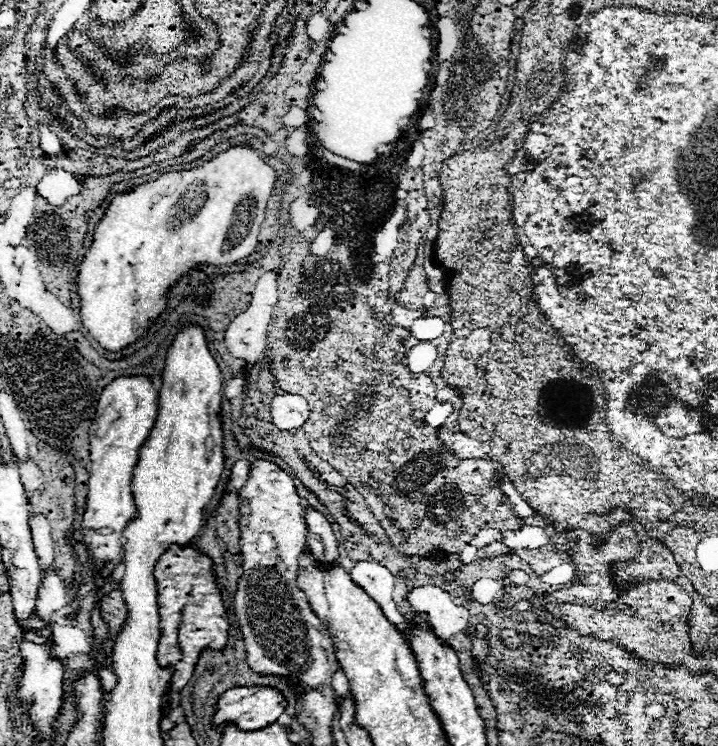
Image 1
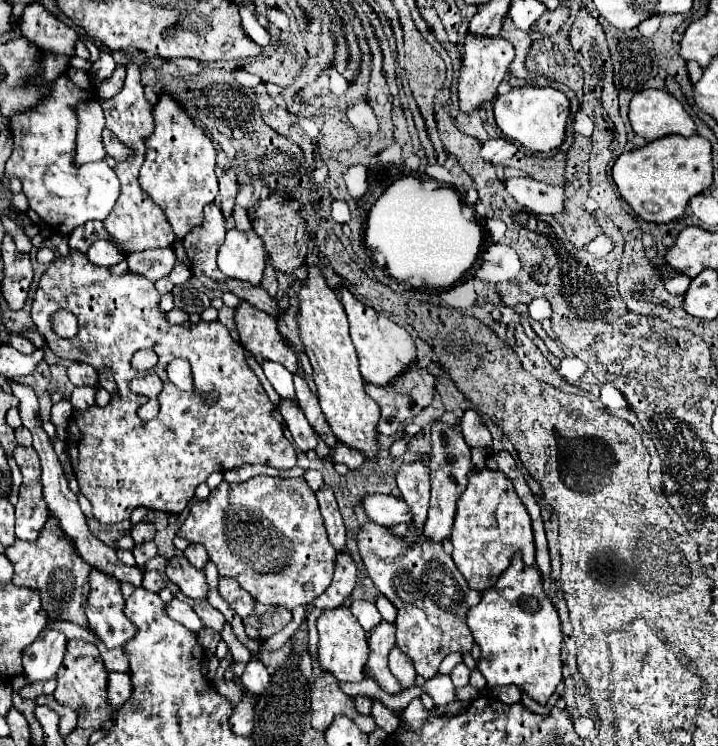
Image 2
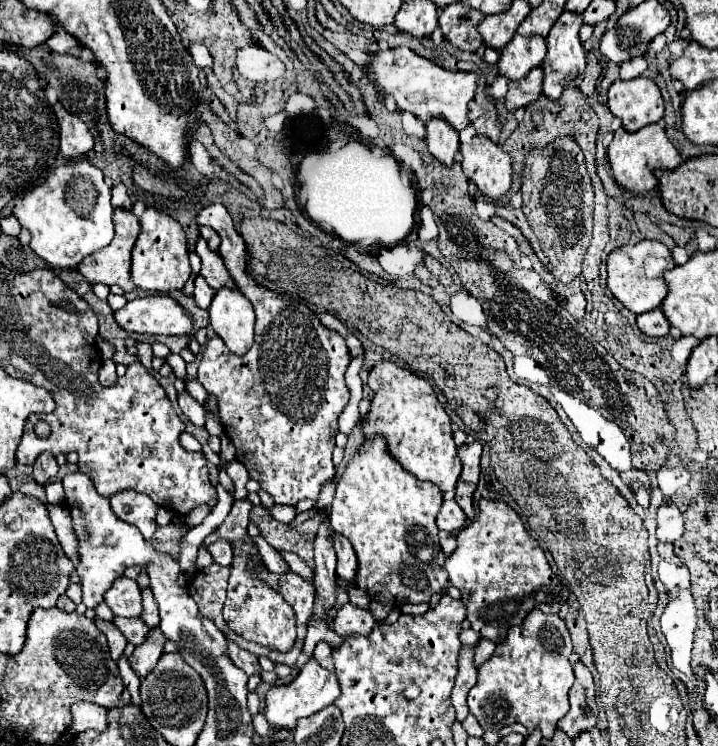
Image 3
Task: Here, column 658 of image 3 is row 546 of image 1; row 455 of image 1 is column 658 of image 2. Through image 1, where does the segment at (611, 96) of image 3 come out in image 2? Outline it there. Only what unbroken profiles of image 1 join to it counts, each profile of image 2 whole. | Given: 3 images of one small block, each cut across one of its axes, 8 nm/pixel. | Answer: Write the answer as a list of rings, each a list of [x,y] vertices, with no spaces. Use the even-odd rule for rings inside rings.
[[[642,90],[630,102],[632,130],[646,142],[668,134],[692,136],[696,124],[682,108],[682,104],[664,90]]]

